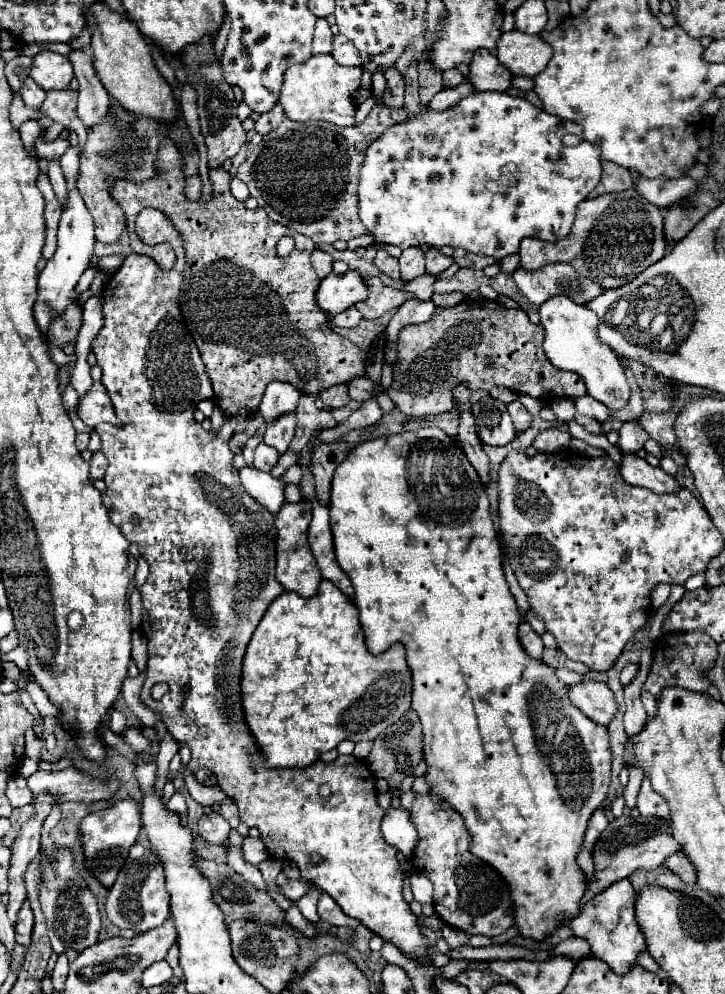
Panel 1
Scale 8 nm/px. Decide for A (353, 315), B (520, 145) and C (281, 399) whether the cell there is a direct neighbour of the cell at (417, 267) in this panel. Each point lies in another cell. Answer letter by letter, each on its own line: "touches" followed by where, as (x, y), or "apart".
A: apart
B: touches (411, 245)
C: apart

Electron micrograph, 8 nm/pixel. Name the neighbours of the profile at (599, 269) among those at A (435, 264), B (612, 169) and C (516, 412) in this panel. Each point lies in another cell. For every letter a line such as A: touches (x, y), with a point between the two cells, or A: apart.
A: apart
B: touches (613, 191)
C: apart

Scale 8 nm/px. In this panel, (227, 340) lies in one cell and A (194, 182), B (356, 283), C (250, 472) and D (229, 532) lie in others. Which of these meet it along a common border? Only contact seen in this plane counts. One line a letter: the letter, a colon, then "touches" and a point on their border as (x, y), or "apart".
A: touches (185, 192)
B: touches (317, 302)
C: apart
D: touches (173, 225)

